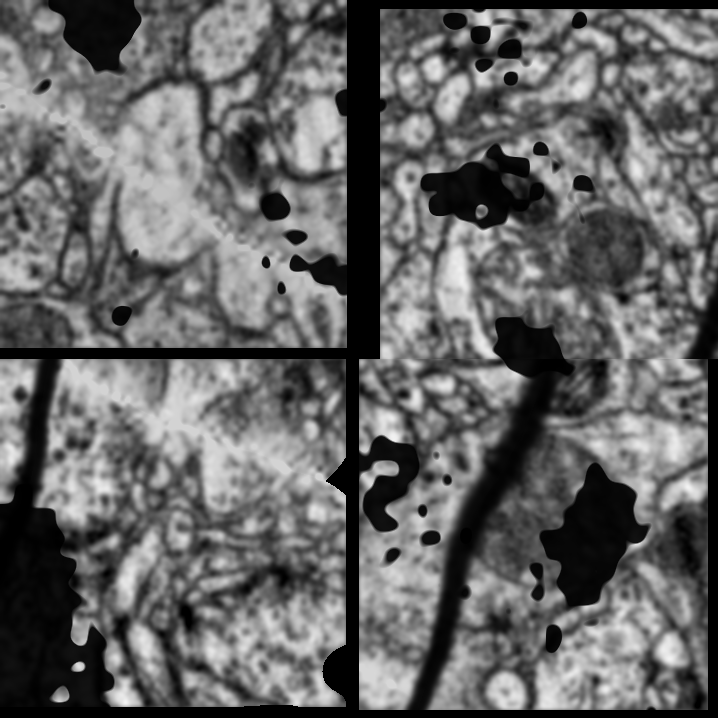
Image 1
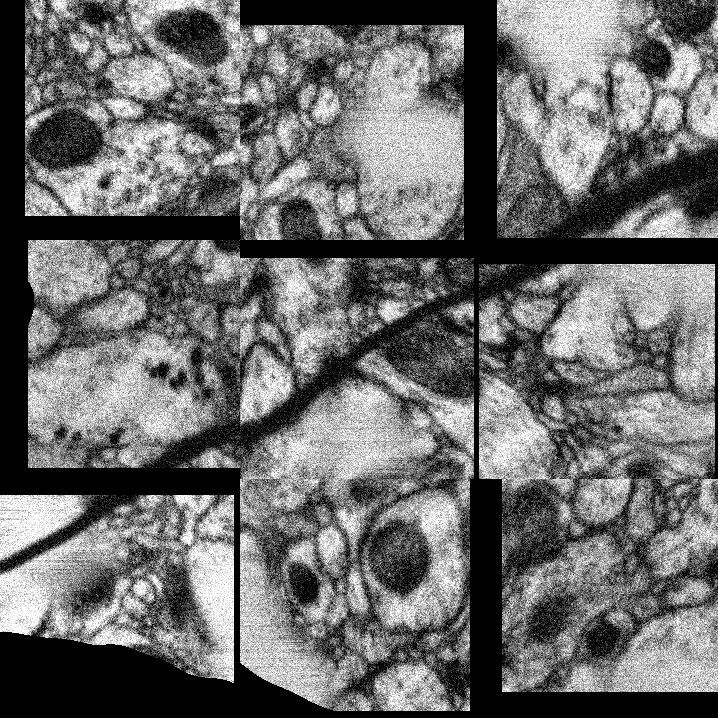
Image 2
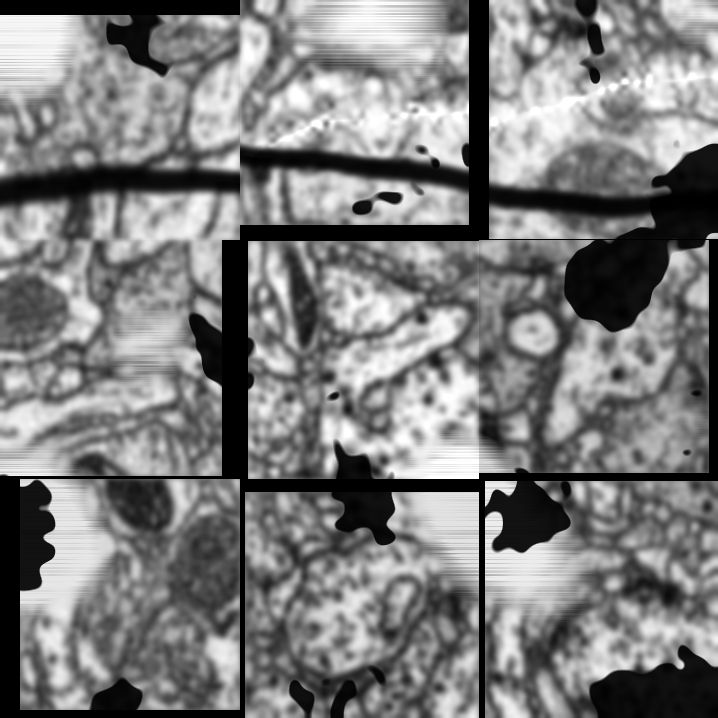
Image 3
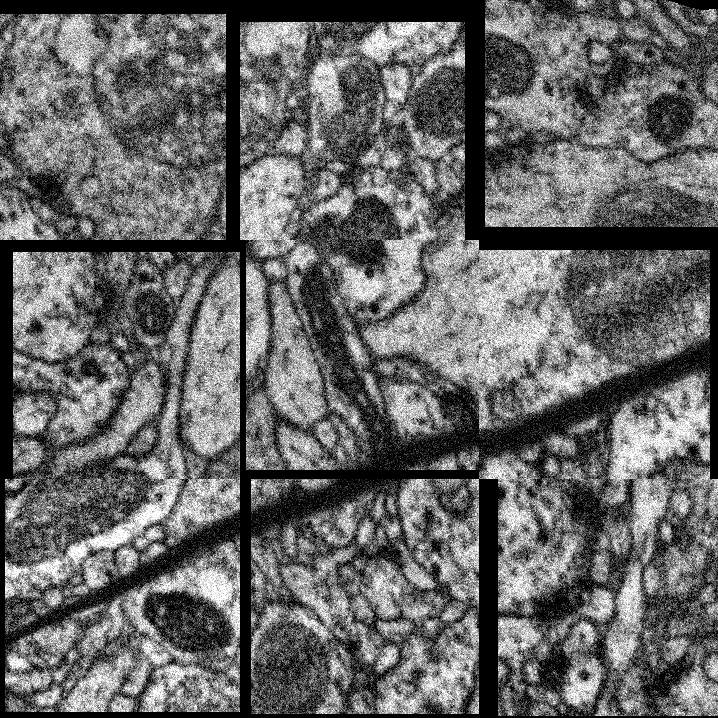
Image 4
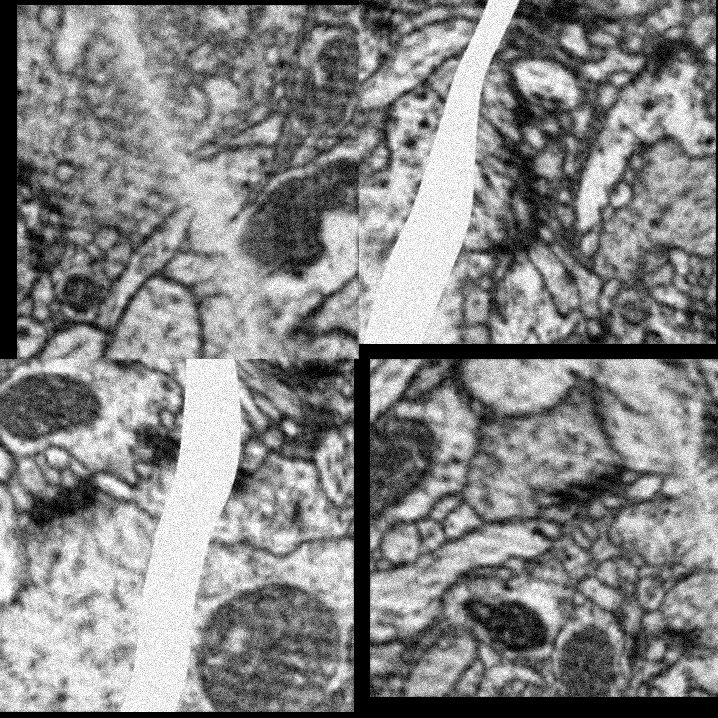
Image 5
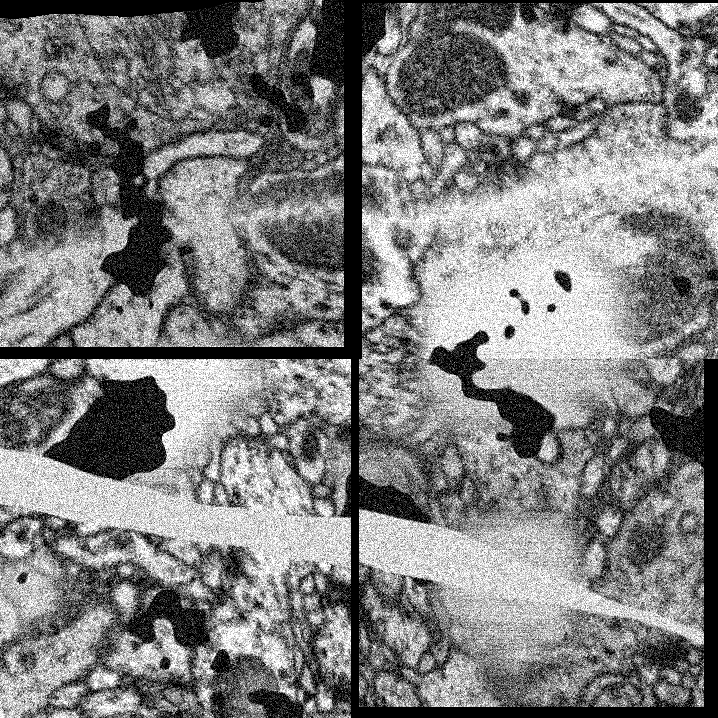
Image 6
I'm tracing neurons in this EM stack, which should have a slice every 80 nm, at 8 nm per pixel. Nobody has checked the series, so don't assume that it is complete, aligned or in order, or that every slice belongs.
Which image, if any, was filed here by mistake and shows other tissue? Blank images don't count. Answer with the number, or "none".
2

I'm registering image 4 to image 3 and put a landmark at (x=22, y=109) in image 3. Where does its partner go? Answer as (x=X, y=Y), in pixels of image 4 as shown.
(x=65, y=225)

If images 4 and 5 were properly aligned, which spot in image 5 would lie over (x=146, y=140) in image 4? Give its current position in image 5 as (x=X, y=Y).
(x=134, y=136)

